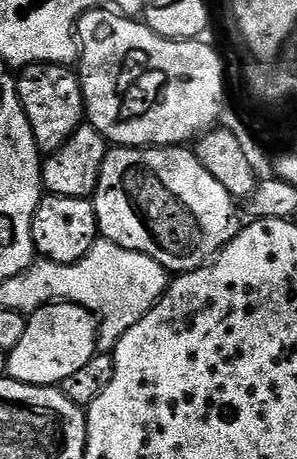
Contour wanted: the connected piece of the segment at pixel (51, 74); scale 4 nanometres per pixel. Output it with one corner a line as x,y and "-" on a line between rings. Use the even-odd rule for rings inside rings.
27,64
20,72
16,77
17,93
27,114
27,122
31,122
37,149
43,154
59,150
59,146
63,146
63,142
67,142
67,138
71,138
71,134
75,134
77,127
86,119
78,73
63,64

